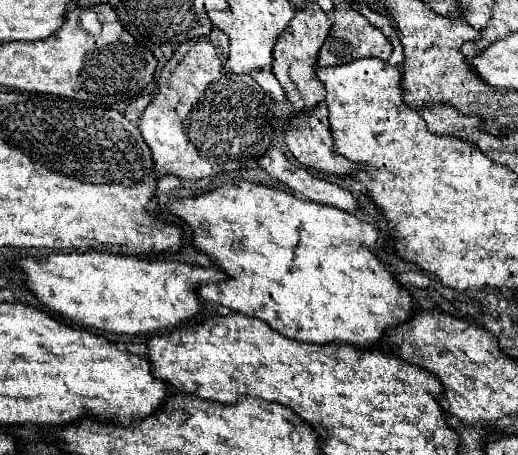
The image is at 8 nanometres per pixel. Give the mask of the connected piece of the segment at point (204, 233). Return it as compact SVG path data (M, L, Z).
M238 182L238 184L224 184L218 186L210 192L202 192L192 198L178 198L178 200L168 200L166 204L160 204L162 212L168 212L182 222L186 222L192 230L192 246L212 258L214 264L220 266L220 270L228 276L228 280L222 280L218 284L200 284L198 286L198 296L206 302L222 304L234 312L246 314L250 318L262 318L272 330L278 330L286 338L302 340L302 342L350 342L352 346L362 346L362 348L380 348L380 338L388 326L396 326L398 322L406 322L410 314L414 312L414 300L410 294L394 280L394 276L386 270L386 266L378 260L378 256L370 250L372 244L378 240L378 230L366 220L356 218L354 214L342 212L332 206L322 206L318 202L302 202L294 198L292 194L276 188L268 188L264 184L250 184L250 182Z

